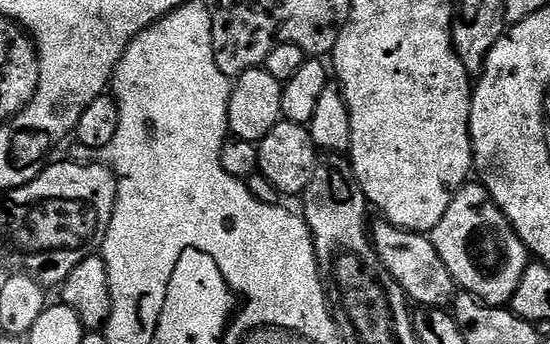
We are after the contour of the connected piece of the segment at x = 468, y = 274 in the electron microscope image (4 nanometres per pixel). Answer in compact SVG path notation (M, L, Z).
M466 184L461 187L443 220L432 230L431 241L443 264L447 264L447 272L451 272L453 281L464 293L473 295L486 306L512 303L515 288L519 288L519 280L523 280L531 255L484 186Z

